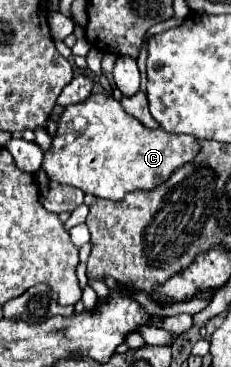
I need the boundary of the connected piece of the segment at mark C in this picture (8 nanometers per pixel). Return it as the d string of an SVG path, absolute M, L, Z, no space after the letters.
M91 94L85 102L71 104L57 120L57 134L51 148L43 150L43 170L51 182L81 188L85 194L121 200L131 190L151 190L165 182L173 170L191 162L199 152L193 136L165 134L161 128L151 130L129 116L119 100L107 94Z

